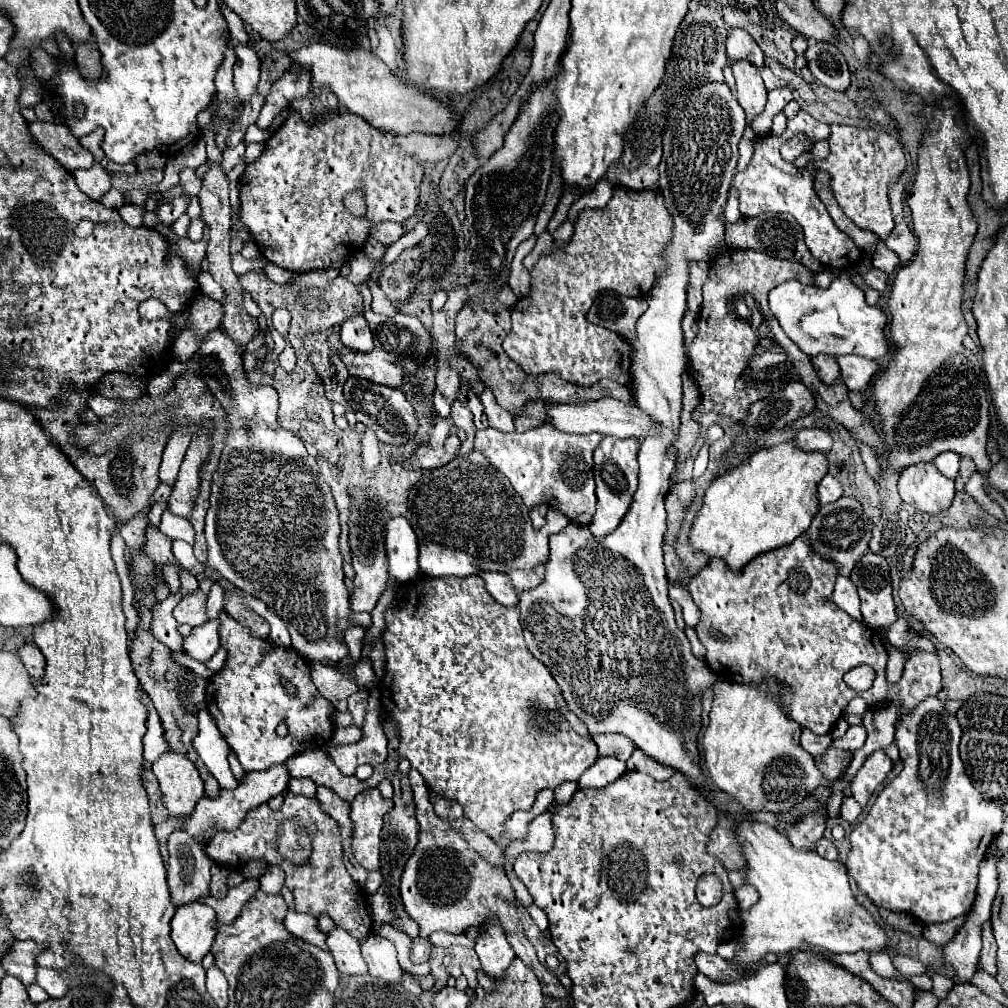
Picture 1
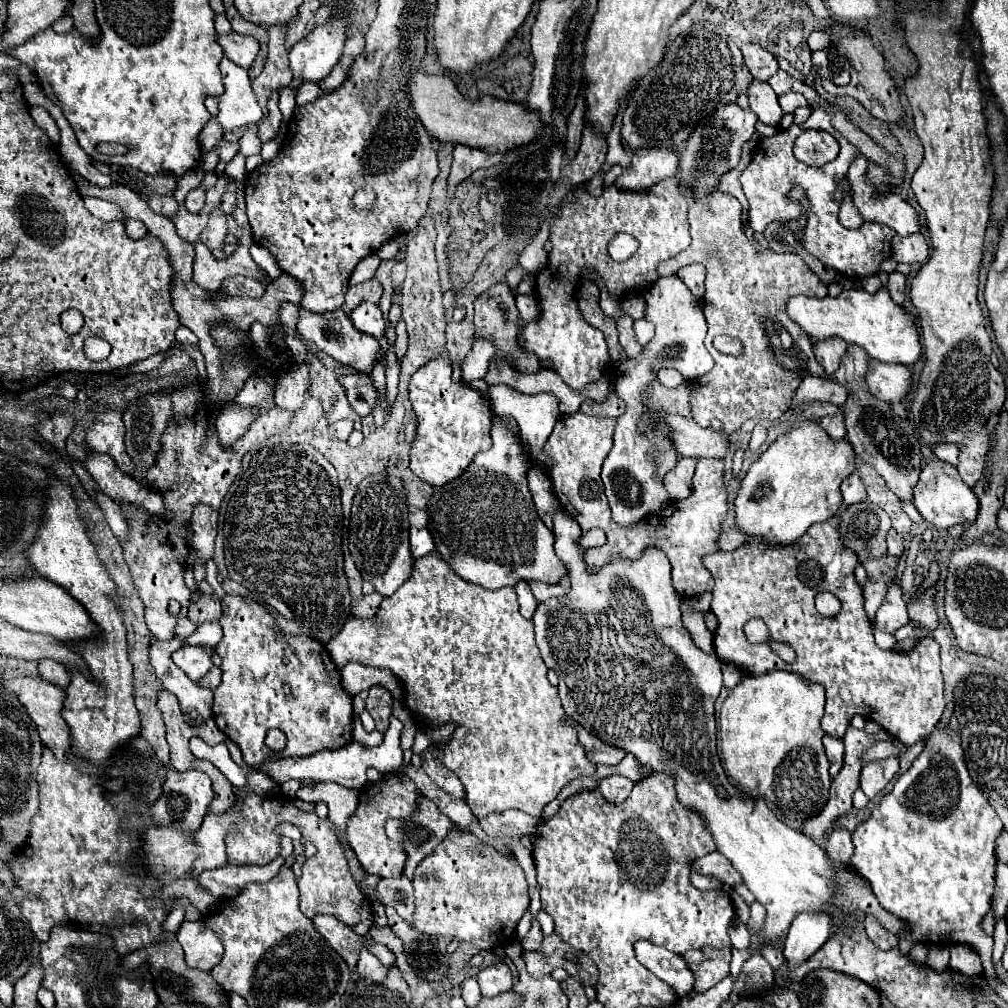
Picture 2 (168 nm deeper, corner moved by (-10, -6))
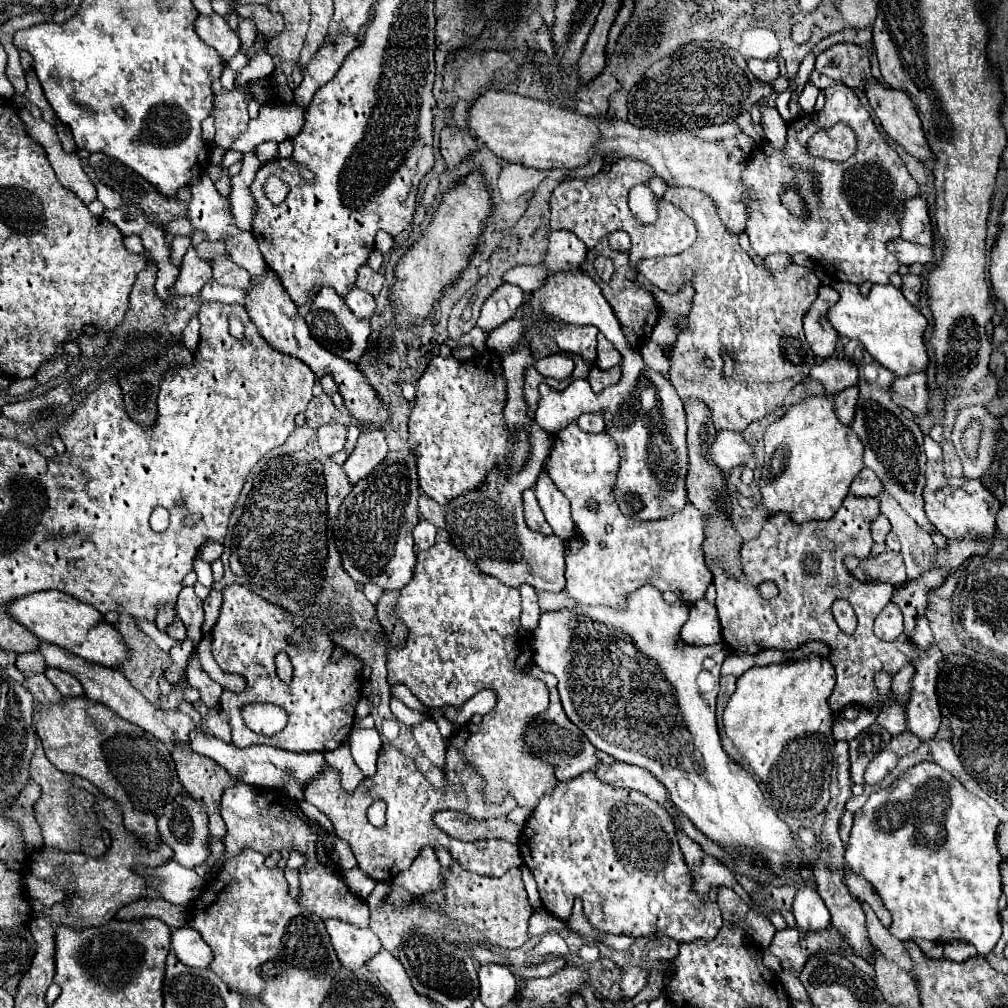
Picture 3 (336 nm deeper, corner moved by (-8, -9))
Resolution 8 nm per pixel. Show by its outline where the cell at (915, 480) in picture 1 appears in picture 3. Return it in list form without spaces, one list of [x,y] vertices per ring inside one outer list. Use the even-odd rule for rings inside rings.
[[[927,462],[925,472],[927,484],[923,488],[925,514],[929,522],[941,532],[945,538],[983,538],[995,532],[995,514],[1001,508],[999,500],[979,482],[965,478],[947,478],[943,476],[943,462]]]

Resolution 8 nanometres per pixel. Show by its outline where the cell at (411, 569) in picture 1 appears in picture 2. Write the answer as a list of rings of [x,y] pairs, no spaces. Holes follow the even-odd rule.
[[[411,527],[411,553],[413,559],[419,559],[427,553],[431,553],[435,549],[433,537],[429,533],[429,529],[419,529],[419,527]]]

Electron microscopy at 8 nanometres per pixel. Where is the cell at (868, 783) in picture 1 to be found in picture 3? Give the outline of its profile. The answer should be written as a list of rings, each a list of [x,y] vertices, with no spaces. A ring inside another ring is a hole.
[[[885,750],[885,752],[877,754],[865,770],[865,784],[869,784],[869,786],[879,784],[895,766],[897,766],[897,756],[893,752]]]

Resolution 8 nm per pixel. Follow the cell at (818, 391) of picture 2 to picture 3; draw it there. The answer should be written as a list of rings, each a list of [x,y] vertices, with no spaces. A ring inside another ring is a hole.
[[[829,358],[821,360],[811,368],[811,378],[819,380],[829,396],[835,396],[843,392],[845,388],[851,388],[857,384],[857,366],[845,358]]]

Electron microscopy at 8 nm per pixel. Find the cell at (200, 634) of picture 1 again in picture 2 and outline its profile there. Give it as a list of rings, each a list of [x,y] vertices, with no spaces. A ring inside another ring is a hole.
[[[185,645],[177,651],[171,653],[173,663],[185,671],[185,675],[191,681],[199,681],[211,667],[211,649],[209,647],[199,647],[199,645]]]

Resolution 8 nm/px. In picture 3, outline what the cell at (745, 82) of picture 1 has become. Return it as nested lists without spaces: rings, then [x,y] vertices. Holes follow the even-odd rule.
[[[761,104],[759,110],[761,110],[761,126],[765,130],[765,138],[771,144],[775,144],[775,148],[781,148],[785,144],[785,136],[787,136],[785,120],[777,112],[777,108],[771,108],[767,104]]]

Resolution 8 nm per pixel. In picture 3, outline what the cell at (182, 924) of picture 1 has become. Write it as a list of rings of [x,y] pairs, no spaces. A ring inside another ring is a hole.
[[[189,926],[177,928],[171,936],[171,948],[179,962],[191,968],[207,968],[213,960],[211,948],[205,944],[199,932],[195,932]]]

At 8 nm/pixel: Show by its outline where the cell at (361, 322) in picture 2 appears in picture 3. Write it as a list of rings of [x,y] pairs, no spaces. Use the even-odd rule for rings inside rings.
[[[353,288],[347,298],[345,298],[345,304],[351,308],[351,312],[361,318],[361,320],[369,320],[375,312],[375,298],[369,296],[369,292],[361,292],[357,288]]]

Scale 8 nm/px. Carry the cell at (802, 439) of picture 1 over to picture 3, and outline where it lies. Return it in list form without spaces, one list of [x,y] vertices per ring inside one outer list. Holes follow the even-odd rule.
[[[857,386],[853,388],[847,388],[845,392],[839,392],[833,400],[833,408],[835,408],[835,414],[839,418],[841,424],[851,424],[853,422],[853,412],[855,412],[855,402],[857,402]]]

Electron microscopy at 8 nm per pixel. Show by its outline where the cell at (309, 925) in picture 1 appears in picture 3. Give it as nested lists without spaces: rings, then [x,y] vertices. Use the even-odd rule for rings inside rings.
[[[333,918],[325,920],[325,928],[331,936],[339,962],[347,970],[361,968],[369,956],[375,956],[381,950],[379,938],[369,928],[353,928],[351,924]]]

